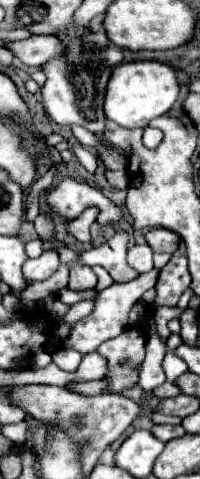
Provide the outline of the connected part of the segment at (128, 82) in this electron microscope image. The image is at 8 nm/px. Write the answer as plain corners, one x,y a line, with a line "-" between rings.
140,60
128,62
114,68
110,82
106,86
104,98
104,114
108,120
124,126
124,128
146,128
152,118
166,114
178,98
180,84
170,66
156,60

